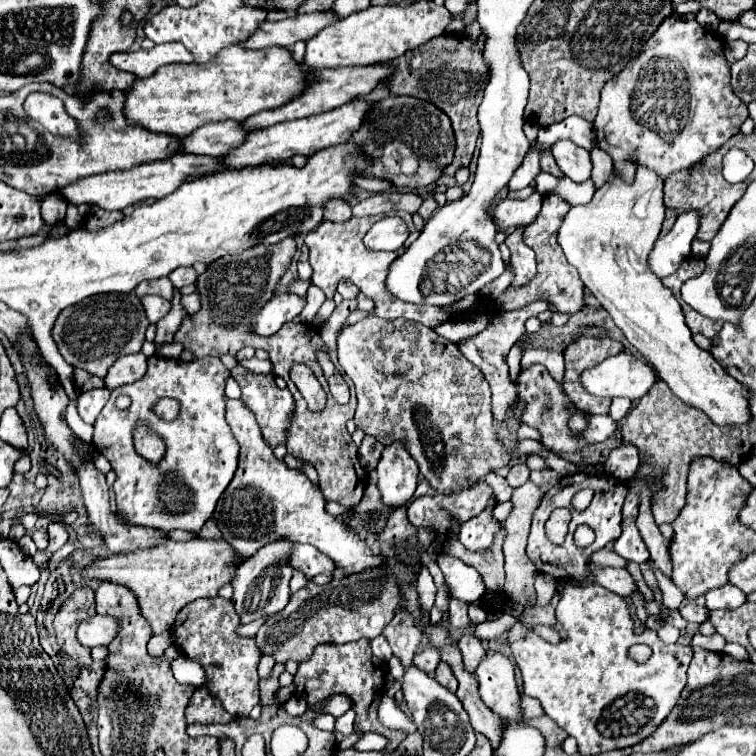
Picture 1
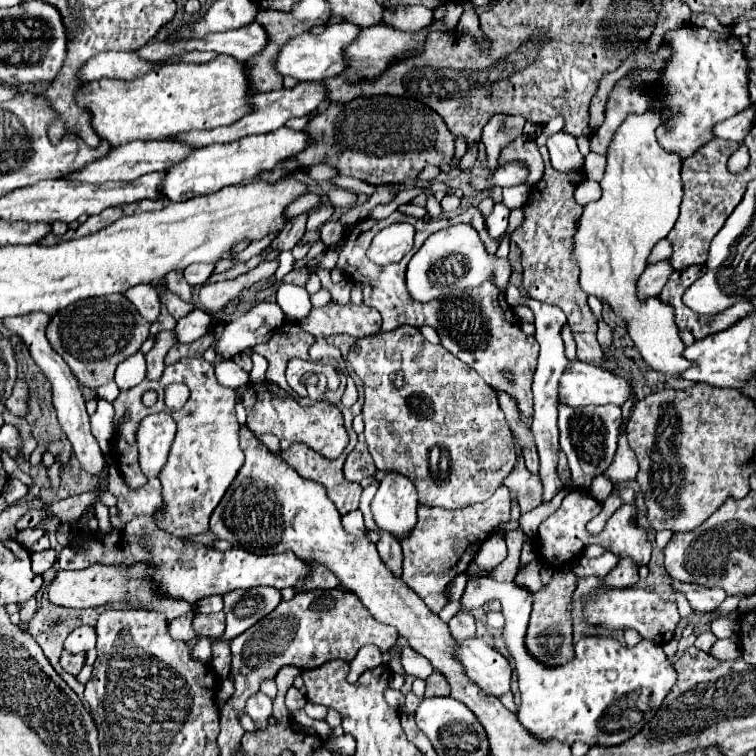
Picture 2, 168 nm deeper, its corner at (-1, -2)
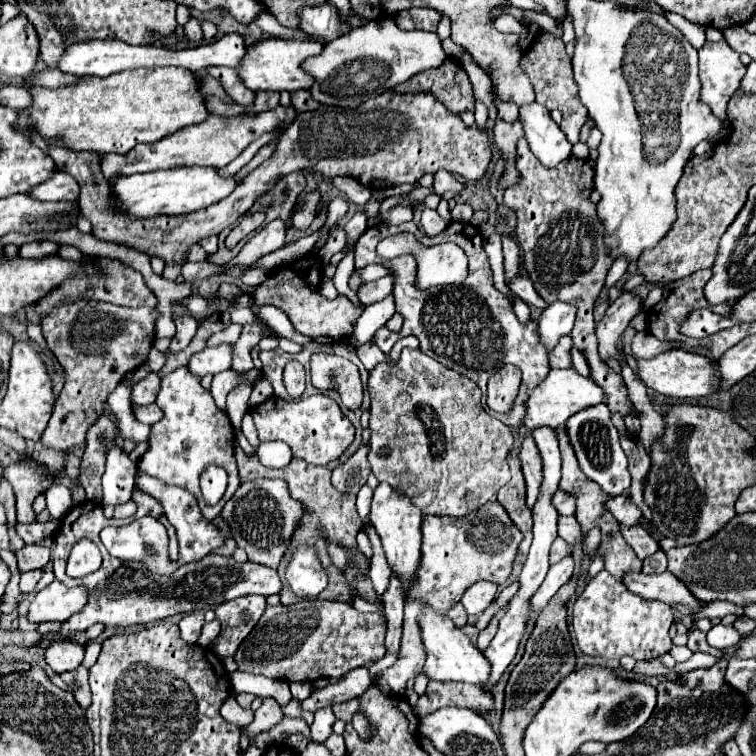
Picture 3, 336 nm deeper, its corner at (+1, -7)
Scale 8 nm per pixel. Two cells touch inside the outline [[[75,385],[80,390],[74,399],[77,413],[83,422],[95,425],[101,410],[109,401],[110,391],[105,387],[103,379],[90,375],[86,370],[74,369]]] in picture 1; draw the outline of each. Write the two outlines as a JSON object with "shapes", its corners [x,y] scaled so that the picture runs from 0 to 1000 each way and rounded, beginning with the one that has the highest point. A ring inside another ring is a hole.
{"shapes":[[[[101,487],[98,488],[99,509],[106,516],[123,516],[123,513],[138,513],[139,505],[130,497],[119,496],[114,489]]],[[[140,512],[123,513],[123,516],[112,516],[112,519],[104,517],[103,524],[98,528],[98,536],[110,558],[126,562],[126,557],[134,549],[134,542],[144,530],[144,525],[146,517]]]]}

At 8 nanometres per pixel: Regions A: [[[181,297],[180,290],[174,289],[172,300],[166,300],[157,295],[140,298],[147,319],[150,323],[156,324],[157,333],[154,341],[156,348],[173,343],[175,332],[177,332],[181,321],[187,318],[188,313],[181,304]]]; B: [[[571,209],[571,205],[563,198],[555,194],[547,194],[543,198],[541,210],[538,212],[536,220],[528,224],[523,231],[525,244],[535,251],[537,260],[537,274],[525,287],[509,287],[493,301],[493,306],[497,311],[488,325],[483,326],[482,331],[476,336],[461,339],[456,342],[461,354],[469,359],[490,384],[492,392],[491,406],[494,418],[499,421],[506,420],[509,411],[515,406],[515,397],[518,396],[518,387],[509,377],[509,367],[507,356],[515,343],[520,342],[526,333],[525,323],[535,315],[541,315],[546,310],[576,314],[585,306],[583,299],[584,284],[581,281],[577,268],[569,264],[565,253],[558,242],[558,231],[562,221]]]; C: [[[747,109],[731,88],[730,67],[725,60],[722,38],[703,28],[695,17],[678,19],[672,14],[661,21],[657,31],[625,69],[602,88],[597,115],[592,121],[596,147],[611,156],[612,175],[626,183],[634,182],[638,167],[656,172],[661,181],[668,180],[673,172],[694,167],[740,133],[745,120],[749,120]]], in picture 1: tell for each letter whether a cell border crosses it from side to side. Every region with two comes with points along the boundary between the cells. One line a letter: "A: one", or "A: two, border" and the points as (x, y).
A: two, border (170, 300), (170, 307), (167, 313), (156, 325)
B: two, border (550, 309), (544, 299), (537, 299), (516, 310), (502, 313), (497, 312)
C: one

